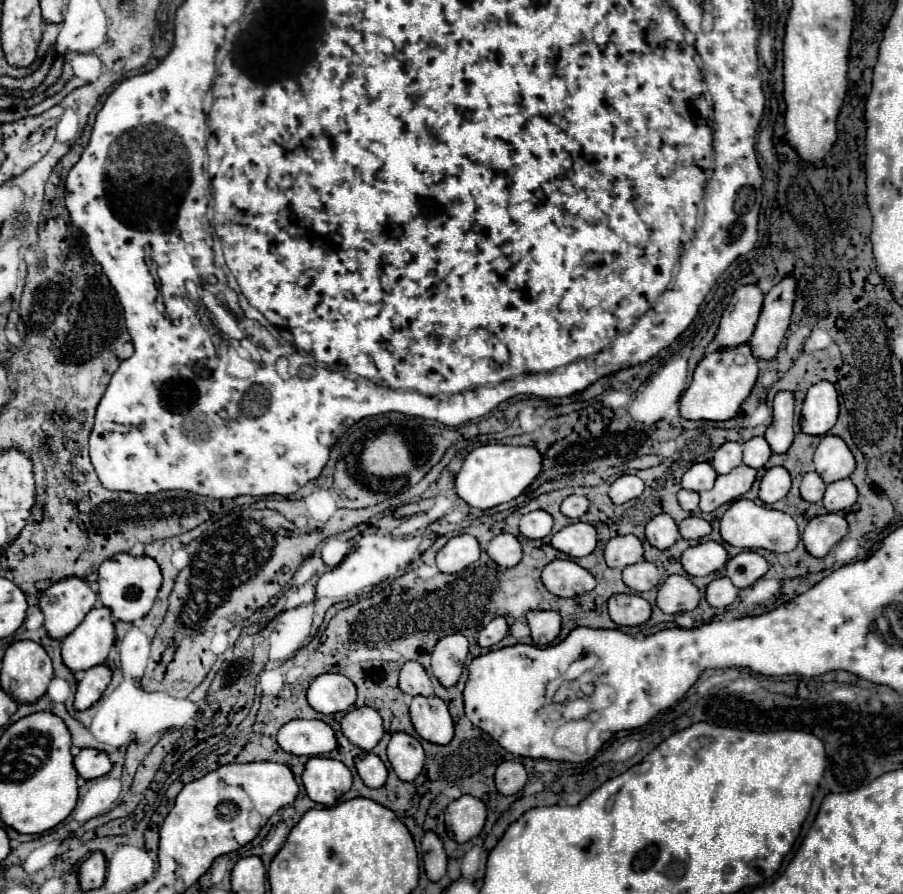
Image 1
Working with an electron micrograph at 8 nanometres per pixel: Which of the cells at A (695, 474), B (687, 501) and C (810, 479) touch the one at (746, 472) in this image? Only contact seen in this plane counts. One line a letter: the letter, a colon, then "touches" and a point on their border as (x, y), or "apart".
A: touches (712, 487)
B: touches (698, 502)
C: apart

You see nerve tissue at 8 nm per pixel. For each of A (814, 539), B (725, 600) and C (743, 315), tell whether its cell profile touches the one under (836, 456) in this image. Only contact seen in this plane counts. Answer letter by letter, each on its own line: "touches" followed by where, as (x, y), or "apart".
A: apart
B: apart
C: apart

